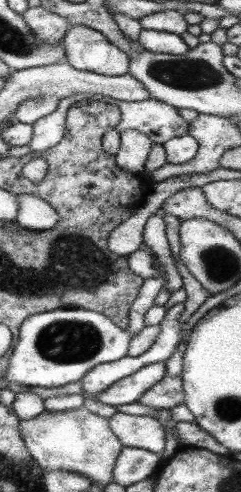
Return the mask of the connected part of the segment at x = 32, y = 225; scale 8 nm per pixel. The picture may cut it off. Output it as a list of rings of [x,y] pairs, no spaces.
[[[31,194],[17,195],[17,222],[29,231],[45,231],[51,229],[59,219],[55,208],[39,197]]]

